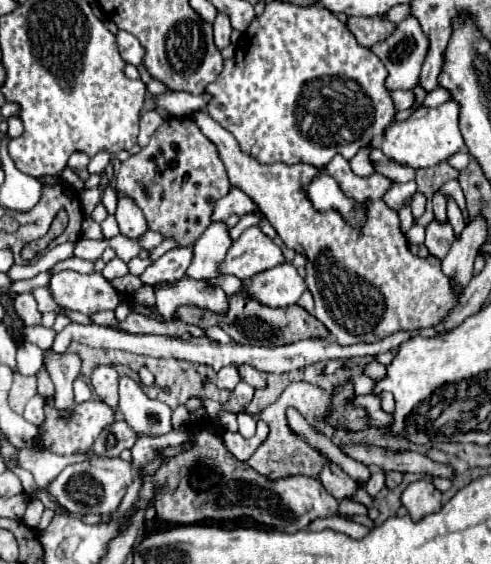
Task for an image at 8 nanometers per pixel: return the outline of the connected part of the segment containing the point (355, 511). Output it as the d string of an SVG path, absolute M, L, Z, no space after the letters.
M343 499L343 501L339 501L339 511L337 511L337 515L343 515L343 517L367 515L367 507L365 507L365 505L359 505L359 503L355 503L355 501Z

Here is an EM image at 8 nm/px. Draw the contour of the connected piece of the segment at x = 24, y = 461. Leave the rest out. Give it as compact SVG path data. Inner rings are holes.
M35 445L35 447L27 447L27 449L19 451L21 467L27 469L35 477L35 483L39 487L45 487L47 483L51 483L67 465L87 461L91 457L95 457L93 449L83 451L83 453L73 453L73 455L55 455L47 449Z

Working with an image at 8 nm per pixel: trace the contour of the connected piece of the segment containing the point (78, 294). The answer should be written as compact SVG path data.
M98 259L94 262L95 271L89 273L89 275L81 275L81 273L75 273L75 271L61 271L57 275L51 277L51 293L55 297L55 301L61 305L61 307L67 307L67 309L73 309L73 311L81 311L85 315L93 315L93 313L99 313L99 311L115 311L117 305L127 305L133 313L141 313L149 319L155 319L159 323L165 323L165 319L161 317L161 313L157 309L149 309L141 303L137 303L131 295L125 295L123 299L119 297L119 291L103 277L102 270L106 263L102 259Z

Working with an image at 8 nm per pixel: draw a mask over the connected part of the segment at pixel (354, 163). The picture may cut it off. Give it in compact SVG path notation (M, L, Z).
M363 147L363 149L349 161L353 173L359 175L359 177L367 177L367 175L375 173L375 169L371 169L371 161L367 161L367 149L369 149L369 147Z

